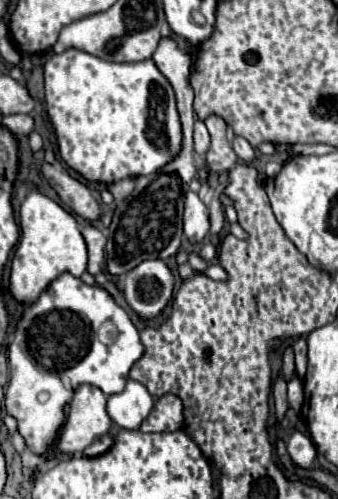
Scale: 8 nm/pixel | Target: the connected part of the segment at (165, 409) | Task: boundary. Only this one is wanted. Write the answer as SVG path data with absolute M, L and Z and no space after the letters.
M173 394L161 396L151 414L141 422L141 432L175 432L183 426L183 406Z

